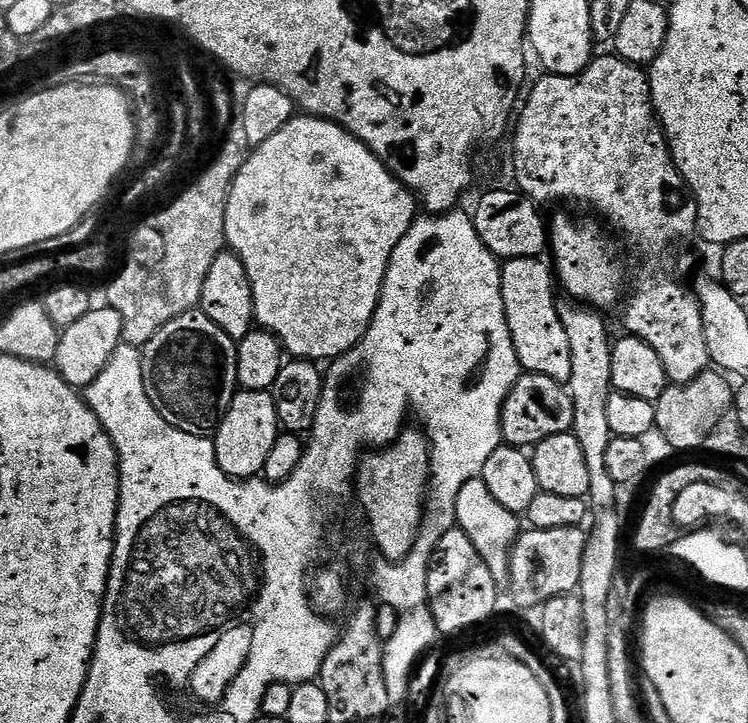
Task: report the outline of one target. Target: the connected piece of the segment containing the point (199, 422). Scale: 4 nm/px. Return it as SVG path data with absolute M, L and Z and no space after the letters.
M199 310L178 314L150 342L146 342L142 349L142 378L146 386L146 398L154 402L154 410L170 422L182 434L194 434L195 436L211 437L220 428L222 418L226 410L230 410L230 402L236 396L239 385L239 354L237 341L231 340L206 314Z

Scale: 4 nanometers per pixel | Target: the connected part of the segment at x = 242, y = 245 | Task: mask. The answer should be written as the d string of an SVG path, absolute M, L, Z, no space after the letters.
M307 114L297 115L286 126L282 126L278 134L266 138L266 142L255 145L251 152L238 170L228 195L224 238L227 247L240 259L242 266L246 266L246 274L250 278L250 286L254 294L255 323L265 332L272 333L289 357L313 362L321 362L320 360L331 362L338 356L344 356L351 348L355 348L357 342L366 334L374 318L374 310L380 301L390 258L398 242L402 242L402 238L418 218L418 201L411 190L396 179L385 161L375 156L361 140L351 136L346 129L331 124L326 118Z

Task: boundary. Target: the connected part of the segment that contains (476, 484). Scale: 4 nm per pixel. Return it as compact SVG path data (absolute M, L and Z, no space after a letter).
M477 478L466 482L462 490L458 490L458 502L456 503L456 528L474 542L474 550L486 562L486 570L490 570L490 578L498 586L507 585L510 578L510 554L516 544L516 537L522 531L521 517L517 513L506 510L494 499L494 494L486 490L486 482L483 478Z

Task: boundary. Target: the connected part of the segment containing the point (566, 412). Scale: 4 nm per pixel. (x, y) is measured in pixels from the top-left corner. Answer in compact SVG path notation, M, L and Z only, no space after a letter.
M524 372L518 378L518 382L510 390L506 402L502 406L500 415L500 435L503 443L509 448L522 448L531 450L536 445L541 444L546 438L554 438L554 434L572 431L574 422L574 402L571 400L571 394L565 385L560 384L554 378L546 378L546 374L534 374L533 372Z

